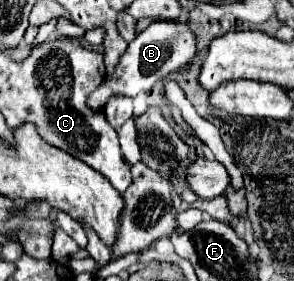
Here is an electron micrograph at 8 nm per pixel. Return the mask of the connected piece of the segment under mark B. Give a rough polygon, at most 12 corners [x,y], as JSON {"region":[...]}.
{"region":[[156,21],[90,97],[136,97],[196,55],[188,23]]}

